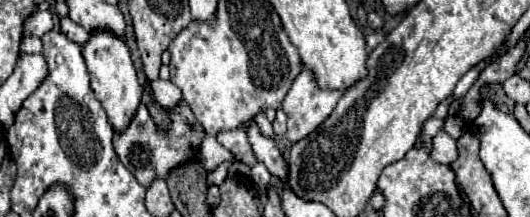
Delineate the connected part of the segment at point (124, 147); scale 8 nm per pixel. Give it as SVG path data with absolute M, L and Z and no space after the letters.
M181 101L177 107L167 109L167 115L171 117L171 127L167 131L159 129L153 123L153 117L149 113L149 109L145 105L139 105L137 115L133 117L131 125L127 127L125 133L117 135L113 145L115 145L115 153L121 159L121 163L137 177L137 181L145 187L149 187L155 179L167 179L167 175L177 169L183 167L185 163L193 161L195 155L199 153L201 141L205 137L205 129L203 125L193 117L193 111L189 109L189 105L185 101Z

